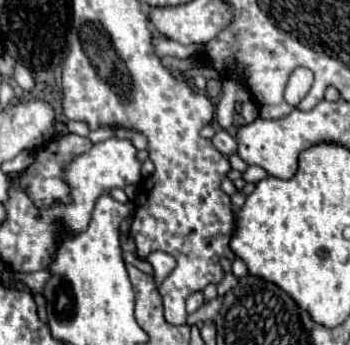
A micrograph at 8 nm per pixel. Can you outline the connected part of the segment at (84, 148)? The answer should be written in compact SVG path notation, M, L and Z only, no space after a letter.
M68 134L64 136L62 140L58 142L48 142L42 150L36 152L36 162L26 168L26 172L20 176L22 184L26 186L28 194L32 196L32 200L36 202L36 206L40 208L46 208L50 206L52 202L70 202L70 196L68 196L68 186L62 182L62 168L76 156L88 152L92 148L92 142L88 138L82 138L82 136L76 136L76 134Z

